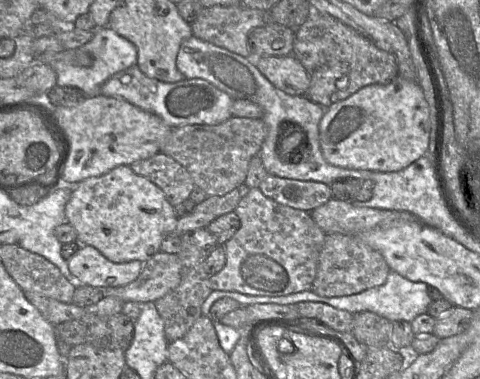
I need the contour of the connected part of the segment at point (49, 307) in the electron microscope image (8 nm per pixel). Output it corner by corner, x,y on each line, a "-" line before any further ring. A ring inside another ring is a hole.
24,292
24,295
39,310
42,316
54,326
81,318
87,313
86,308
73,303
62,303
34,292

